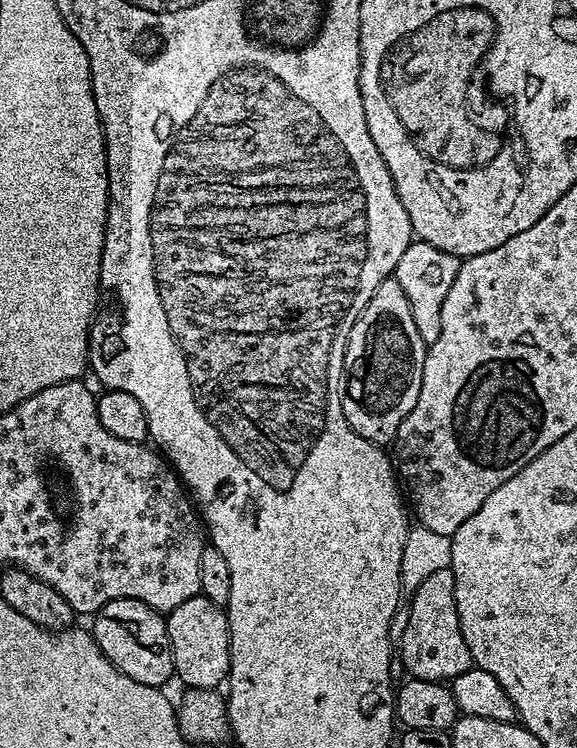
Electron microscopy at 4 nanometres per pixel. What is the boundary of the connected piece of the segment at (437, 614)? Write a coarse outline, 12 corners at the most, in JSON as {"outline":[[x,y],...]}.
{"outline":[[451,568],[410,596],[398,660],[414,680],[473,667]]}

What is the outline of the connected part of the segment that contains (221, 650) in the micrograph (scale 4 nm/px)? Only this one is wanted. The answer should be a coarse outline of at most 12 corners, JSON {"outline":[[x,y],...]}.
{"outline":[[199,595],[166,619],[175,679],[219,689],[227,611]]}

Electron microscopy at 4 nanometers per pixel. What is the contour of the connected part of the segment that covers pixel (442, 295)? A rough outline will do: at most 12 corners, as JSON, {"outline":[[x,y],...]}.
{"outline":[[417,239],[398,258],[414,326],[426,346],[442,330],[442,302],[461,257]]}

